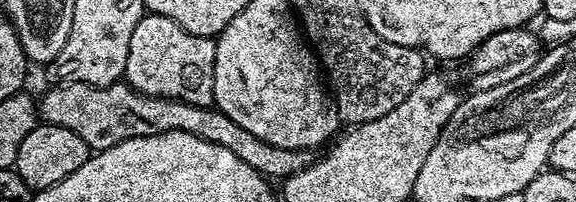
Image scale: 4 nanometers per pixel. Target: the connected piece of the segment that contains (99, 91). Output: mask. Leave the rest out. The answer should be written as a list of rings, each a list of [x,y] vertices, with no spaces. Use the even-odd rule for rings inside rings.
[[[124,82],[107,86],[58,83],[56,87],[43,98],[40,97],[40,119],[46,124],[63,126],[63,130],[71,130],[71,134],[79,134],[79,138],[87,142],[90,150],[119,146],[119,142],[127,142],[127,138],[186,132],[195,134],[195,138],[215,142],[215,146],[231,150],[235,158],[243,158],[243,162],[247,162],[251,170],[273,182],[284,182],[287,177],[299,174],[299,170],[311,166],[315,161],[312,151],[271,146],[271,142],[263,142],[263,138],[247,134],[247,130],[243,130],[239,122],[231,122],[231,118],[227,118],[227,114],[223,114],[215,106],[204,108],[191,106],[182,100],[168,100],[162,96],[144,96],[142,92],[136,92]]]

